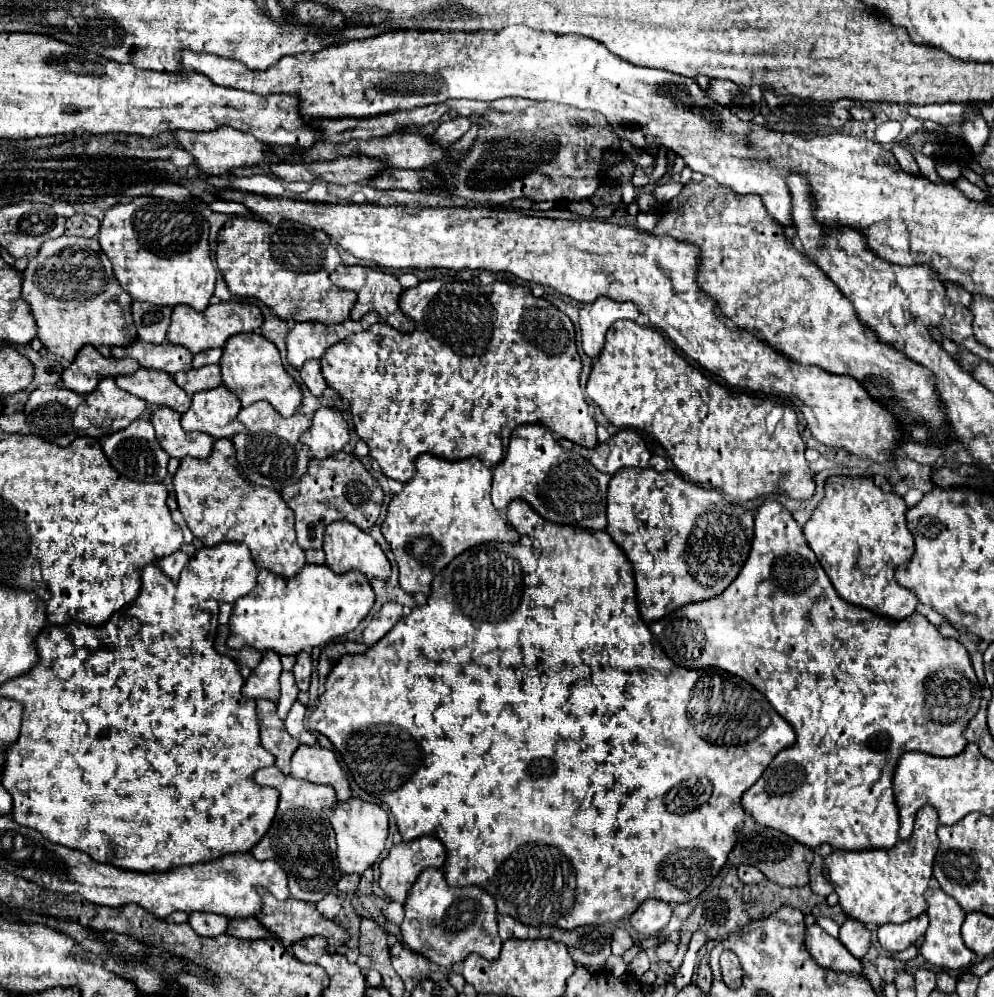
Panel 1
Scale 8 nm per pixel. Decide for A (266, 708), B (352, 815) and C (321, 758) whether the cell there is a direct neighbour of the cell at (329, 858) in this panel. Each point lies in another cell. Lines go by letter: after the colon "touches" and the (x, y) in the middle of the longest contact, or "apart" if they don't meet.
A: touches (280, 770)
B: touches (334, 837)
C: touches (317, 783)

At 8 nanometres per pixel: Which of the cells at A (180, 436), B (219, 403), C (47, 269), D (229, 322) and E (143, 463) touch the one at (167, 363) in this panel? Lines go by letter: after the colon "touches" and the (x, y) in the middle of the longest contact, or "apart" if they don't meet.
A: apart
B: apart
C: touches (121, 346)
D: touches (180, 345)
E: apart

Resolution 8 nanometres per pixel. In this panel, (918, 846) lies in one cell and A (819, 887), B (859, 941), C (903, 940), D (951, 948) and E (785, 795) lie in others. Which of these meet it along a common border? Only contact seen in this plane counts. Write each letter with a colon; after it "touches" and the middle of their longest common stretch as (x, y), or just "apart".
A: touches (827, 876)
B: touches (857, 919)
C: touches (903, 922)
D: touches (925, 900)
E: touches (866, 849)

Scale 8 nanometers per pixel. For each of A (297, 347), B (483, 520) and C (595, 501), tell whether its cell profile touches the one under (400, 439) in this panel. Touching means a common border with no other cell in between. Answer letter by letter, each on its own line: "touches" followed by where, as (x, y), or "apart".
A: touches (340, 341)
B: touches (447, 459)
C: touches (533, 423)

